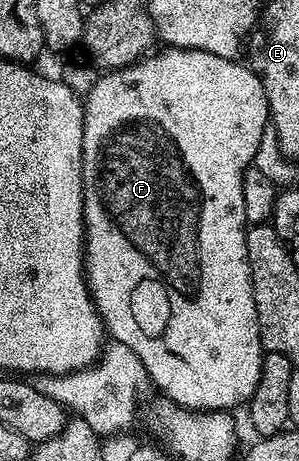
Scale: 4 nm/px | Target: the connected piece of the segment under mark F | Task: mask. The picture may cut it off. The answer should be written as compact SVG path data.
M174 47L164 48L164 53L152 52L144 56L133 65L126 65L124 69L112 69L96 76L95 85L85 94L85 112L83 114L83 223L85 226L85 276L87 287L91 290L91 300L95 302L95 309L102 318L106 332L116 341L120 341L133 355L141 359L145 367L150 384L155 384L160 389L166 400L174 401L181 409L192 411L231 411L234 405L242 406L250 401L257 383L261 379L261 367L263 366L263 344L259 341L259 316L255 306L253 295L253 283L251 282L251 264L247 254L247 230L249 224L245 215L245 195L243 194L243 174L254 162L255 152L261 143L262 133L269 127L269 110L267 107L267 92L261 83L261 79L255 74L254 69L242 60L213 55L209 51L200 49L177 49Z

